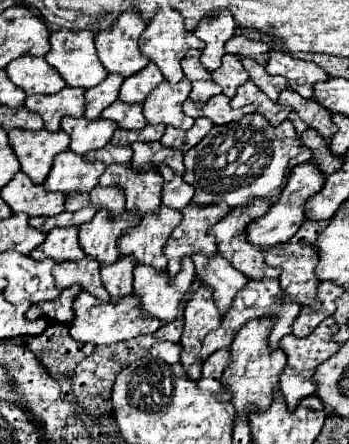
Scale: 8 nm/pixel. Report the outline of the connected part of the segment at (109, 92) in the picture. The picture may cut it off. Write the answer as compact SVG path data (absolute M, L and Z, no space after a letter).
M107 75L105 81L101 81L97 87L91 87L85 93L85 115L83 117L89 121L99 119L101 111L117 101L121 83L123 83L121 75Z

